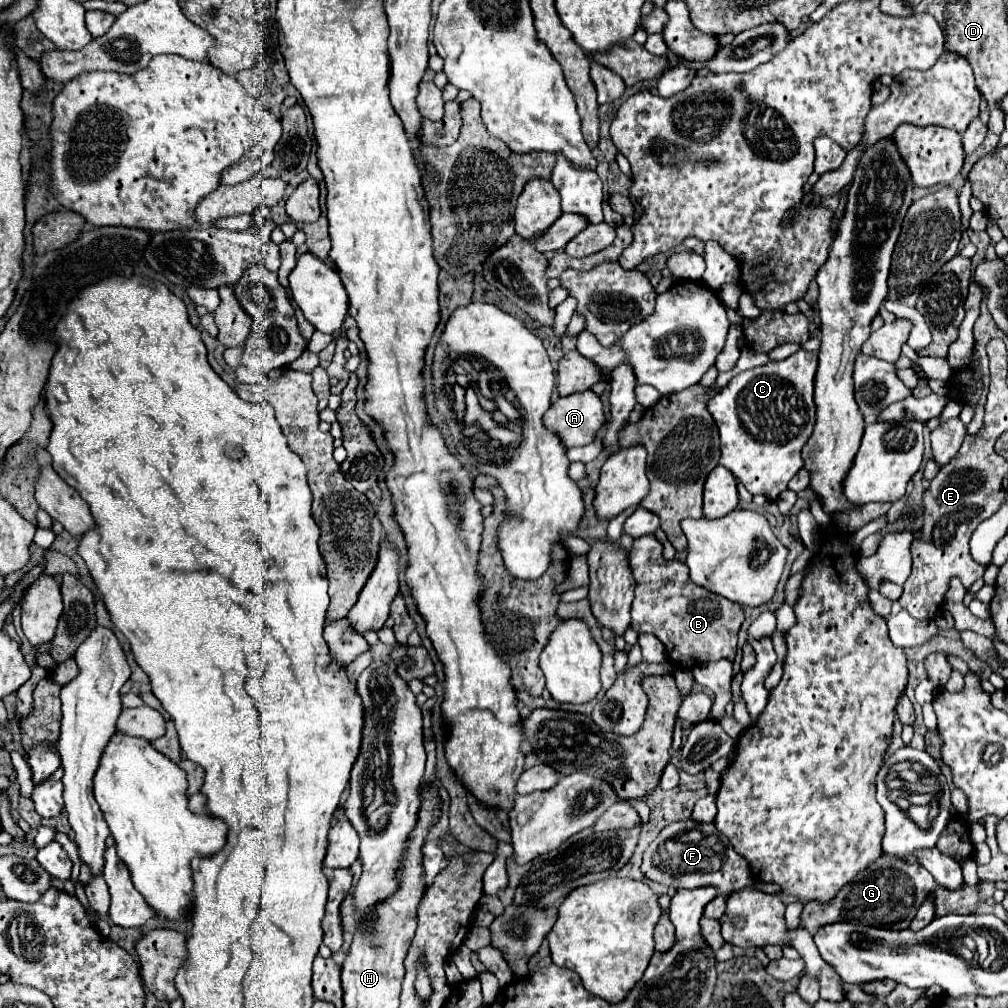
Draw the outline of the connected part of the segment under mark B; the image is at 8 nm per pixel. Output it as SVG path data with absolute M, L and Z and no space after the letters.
M653 535L633 541L629 549L629 565L635 579L631 627L637 633L653 633L665 645L667 657L677 669L693 669L699 663L715 659L733 661L737 653L737 633L745 621L743 607L697 587L689 579L689 567L677 559L665 561L661 551L663 545Z

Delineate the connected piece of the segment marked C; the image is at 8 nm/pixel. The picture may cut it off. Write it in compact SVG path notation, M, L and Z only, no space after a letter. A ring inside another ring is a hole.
M801 349L783 361L741 371L707 401L707 411L713 415L721 437L719 463L727 467L751 495L759 493L775 501L803 467L801 449L815 425L815 371L817 353Z

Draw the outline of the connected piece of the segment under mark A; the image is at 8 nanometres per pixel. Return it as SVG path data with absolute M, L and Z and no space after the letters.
M581 391L569 397L559 397L545 415L545 427L557 433L561 443L565 443L565 449L571 449L589 445L603 419L601 399L593 391Z

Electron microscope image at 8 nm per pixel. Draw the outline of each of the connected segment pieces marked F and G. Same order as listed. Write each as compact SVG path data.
M693 819L669 823L661 829L655 841L643 853L641 871L649 881L661 883L675 889L693 889L703 885L717 887L719 895L729 895L731 891L753 885L753 873L745 857L737 855L729 839L721 835L713 823L697 823Z
M881 855L871 867L857 873L845 887L837 891L833 901L829 903L817 903L809 901L805 903L805 909L801 913L801 927L805 927L809 933L815 933L819 927L829 923L863 923L871 927L885 927L885 929L907 929L913 921L917 909L925 899L933 897L935 901L935 917L957 913L957 915L971 915L979 907L979 887L969 887L967 883L961 885L957 891L945 891L923 867L917 867L917 863L907 863L905 859L893 859L889 855Z

